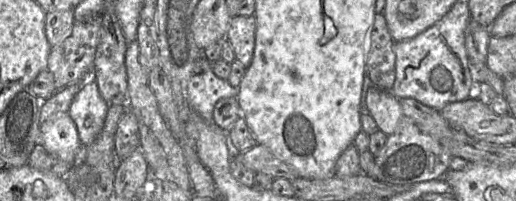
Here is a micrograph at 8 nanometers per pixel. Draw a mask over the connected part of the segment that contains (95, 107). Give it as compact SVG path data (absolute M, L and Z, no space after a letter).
M95 80L82 85L74 97L68 114L77 127L84 147L91 145L102 131L108 107Z

